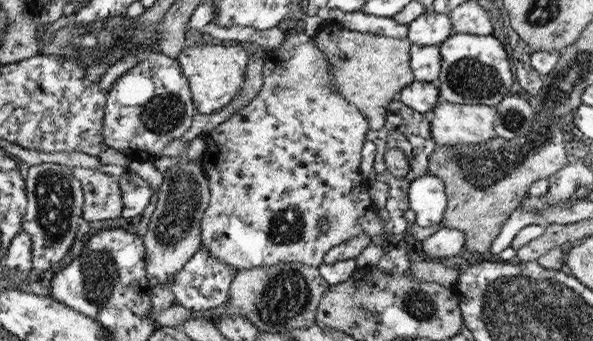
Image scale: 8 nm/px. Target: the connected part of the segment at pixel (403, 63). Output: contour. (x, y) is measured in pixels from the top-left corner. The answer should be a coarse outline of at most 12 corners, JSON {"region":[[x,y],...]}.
{"region":[[328,20],[313,40],[334,89],[385,126],[415,82],[408,38]]}

